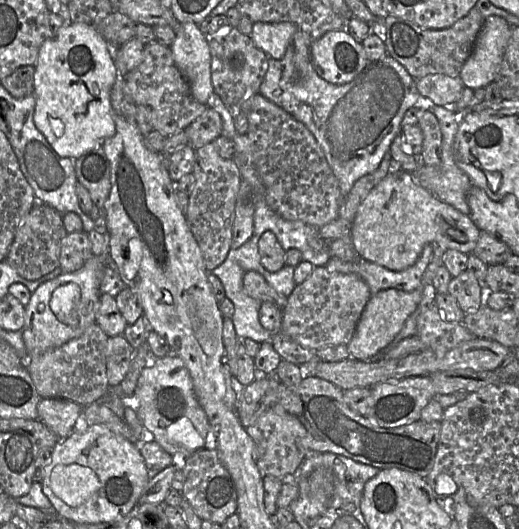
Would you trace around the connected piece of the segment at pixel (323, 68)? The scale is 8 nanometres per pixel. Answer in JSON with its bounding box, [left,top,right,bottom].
[310,28,370,85]

